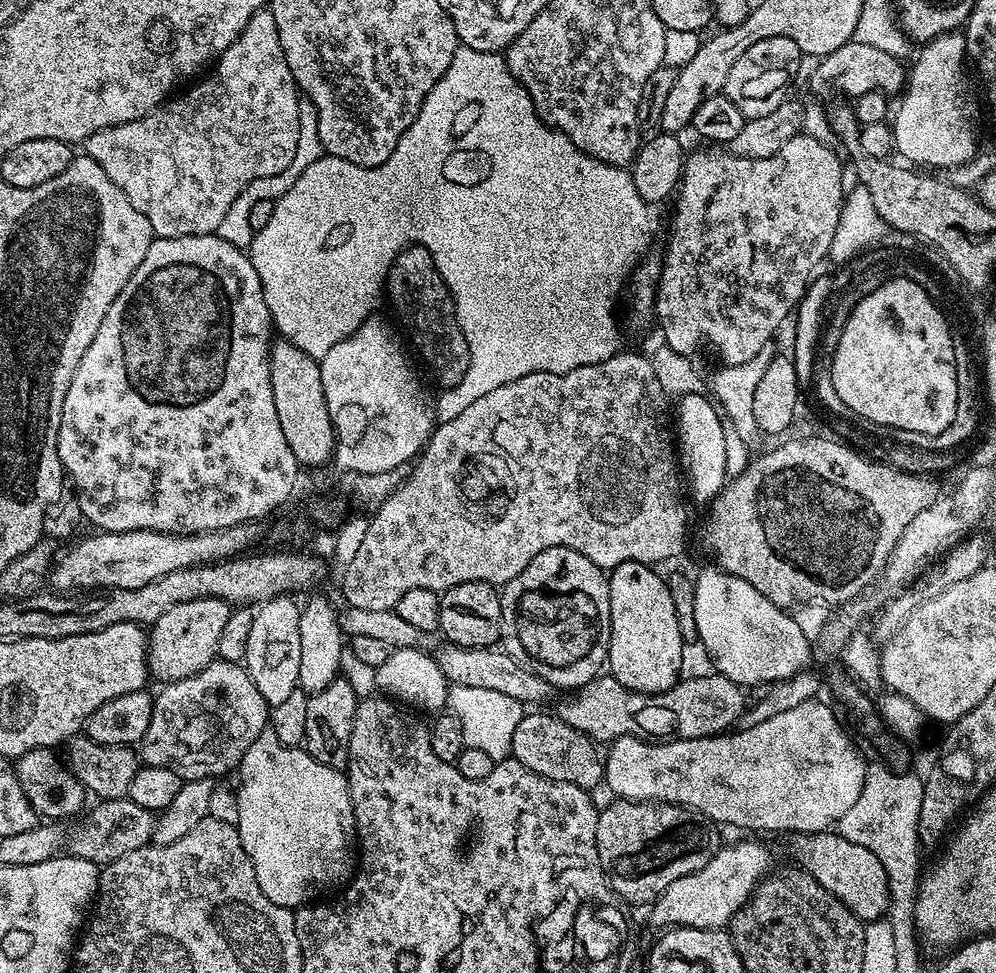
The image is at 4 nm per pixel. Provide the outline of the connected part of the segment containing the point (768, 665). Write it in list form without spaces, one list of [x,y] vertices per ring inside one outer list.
[[[709,566],[700,573],[695,573],[694,614],[697,639],[714,662],[715,671],[730,678],[740,687],[749,688],[758,682],[780,682],[805,671],[811,665],[809,664],[813,648],[811,639],[808,639],[798,627],[793,615],[770,602],[766,594],[758,594],[758,590],[750,586],[750,582],[724,572],[721,568]]]

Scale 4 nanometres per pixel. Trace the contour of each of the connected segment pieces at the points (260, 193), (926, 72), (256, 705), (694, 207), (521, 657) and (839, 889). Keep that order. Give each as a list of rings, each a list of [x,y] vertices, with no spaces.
[[[303,94],[297,95],[296,101],[298,102],[298,146],[295,148],[295,153],[291,158],[289,166],[286,166],[286,170],[279,174],[254,178],[253,182],[246,186],[246,190],[242,190],[242,193],[238,194],[238,198],[231,203],[230,210],[226,212],[226,217],[222,218],[222,222],[219,223],[216,231],[217,236],[222,238],[223,241],[230,242],[232,246],[238,246],[245,250],[249,249],[255,232],[250,226],[248,212],[258,202],[270,201],[275,203],[277,200],[280,200],[281,196],[294,186],[298,174],[302,174],[302,171],[306,170],[306,166],[310,166],[312,162],[324,154],[321,139],[318,136],[318,112],[315,109],[314,102],[310,101],[310,98]]]
[[[957,30],[935,36],[921,48],[924,49],[916,65],[910,68],[906,87],[899,97],[900,109],[897,112],[895,109],[891,121],[896,139],[895,151],[901,152],[909,160],[905,160],[909,165],[923,166],[928,170],[947,170],[974,159],[978,153],[976,100],[972,97],[972,84],[968,81],[964,33]]]
[[[217,658],[198,670],[198,674],[165,683],[161,688],[164,689],[160,693],[157,691],[152,701],[150,724],[140,739],[138,755],[147,766],[174,770],[181,781],[212,780],[226,775],[231,768],[232,771],[239,769],[246,750],[250,750],[250,746],[256,743],[259,736],[265,735],[269,727],[270,707],[254,686],[243,663],[235,664]]]
[[[801,134],[790,138],[778,154],[770,158],[742,158],[734,156],[727,150],[712,150],[716,152],[696,152],[687,157],[684,161],[684,175],[680,177],[678,195],[676,200],[676,213],[672,216],[672,229],[668,232],[668,249],[663,249],[662,255],[664,265],[660,281],[656,287],[656,319],[655,323],[660,324],[660,332],[664,335],[663,343],[680,355],[691,357],[692,351],[699,346],[703,340],[709,340],[716,347],[720,355],[720,364],[741,364],[750,362],[762,346],[772,344],[772,335],[784,324],[784,319],[791,317],[797,309],[798,303],[809,288],[809,284],[817,275],[816,267],[828,260],[828,251],[834,242],[834,230],[838,230],[840,215],[844,209],[844,170],[845,165],[840,165],[837,149],[822,146],[818,138],[807,134]]]
[[[566,546],[542,550],[542,554],[538,554],[538,558],[534,558],[534,562],[530,562],[530,566],[518,574],[518,578],[503,585],[500,605],[499,643],[503,651],[510,653],[523,668],[529,668],[540,678],[546,678],[546,682],[558,690],[579,690],[601,675],[610,646],[610,594],[605,569],[590,562],[590,558]]]
[[[836,830],[793,832],[787,840],[788,852],[798,860],[799,867],[826,886],[856,917],[865,922],[887,917],[890,886],[886,882],[886,870],[882,870],[882,862],[878,862],[878,857],[870,854],[866,846],[842,838]]]

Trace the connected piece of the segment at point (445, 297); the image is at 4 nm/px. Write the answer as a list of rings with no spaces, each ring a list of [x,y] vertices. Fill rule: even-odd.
[[[409,246],[396,255],[392,265],[388,267],[386,296],[387,299],[388,296],[392,299],[392,304],[396,307],[396,316],[408,335],[407,343],[416,347],[417,354],[424,359],[425,366],[440,383],[439,387],[456,388],[468,372],[470,350],[456,317],[452,291],[438,274],[434,258],[426,249]]]

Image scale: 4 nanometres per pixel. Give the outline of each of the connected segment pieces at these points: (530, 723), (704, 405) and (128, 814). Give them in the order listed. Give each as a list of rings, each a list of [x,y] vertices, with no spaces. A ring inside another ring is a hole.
[[[532,710],[522,717],[514,730],[511,759],[522,762],[526,770],[534,770],[547,780],[566,782],[579,788],[595,790],[601,787],[604,780],[604,756],[598,749],[597,741],[591,740],[586,734],[574,730],[574,726],[566,726],[554,714],[548,716],[544,710]]]
[[[699,391],[679,397],[677,404],[680,405],[677,408],[675,405],[674,408],[674,444],[678,449],[679,463],[686,473],[687,483],[688,480],[692,483],[693,494],[700,500],[711,502],[722,491],[729,476],[726,470],[723,438],[726,426],[717,405],[707,395],[705,396]]]
[[[128,797],[103,800],[96,804],[90,815],[86,818],[81,817],[76,828],[67,833],[64,846],[69,855],[86,858],[95,862],[97,866],[103,866],[116,861],[130,850],[140,849],[151,843],[156,821],[152,812],[138,806]]]

